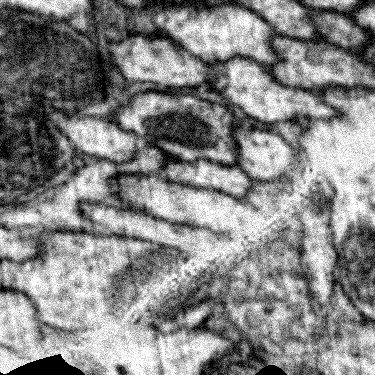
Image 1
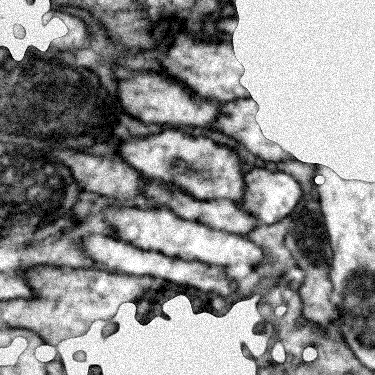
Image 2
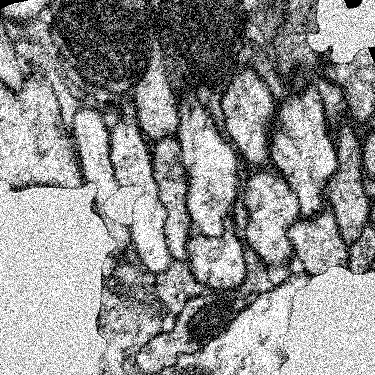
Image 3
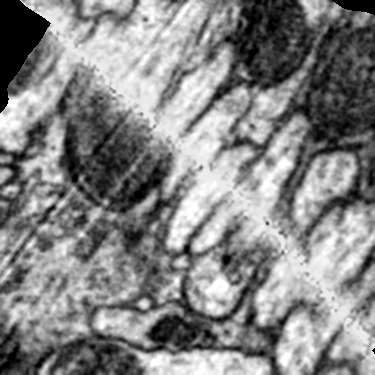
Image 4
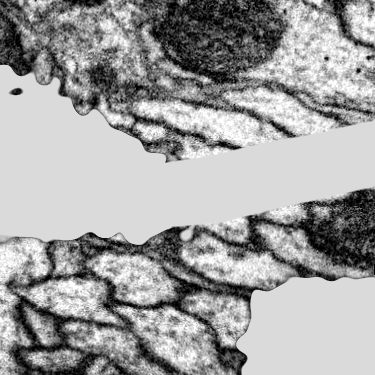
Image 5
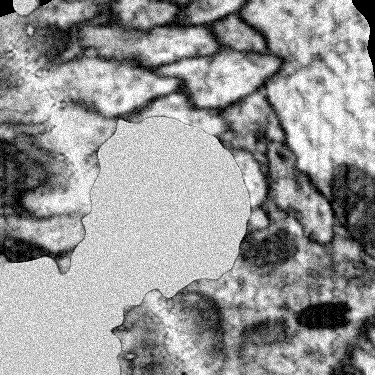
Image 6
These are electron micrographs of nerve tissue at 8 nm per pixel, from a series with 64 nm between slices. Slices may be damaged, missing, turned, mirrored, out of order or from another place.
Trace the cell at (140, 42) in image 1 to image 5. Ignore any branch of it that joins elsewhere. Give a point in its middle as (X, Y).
(238, 325)

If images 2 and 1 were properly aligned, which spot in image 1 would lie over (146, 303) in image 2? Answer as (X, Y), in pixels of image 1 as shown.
(129, 264)

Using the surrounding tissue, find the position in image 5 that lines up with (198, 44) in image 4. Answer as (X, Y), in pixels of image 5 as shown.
(318, 103)

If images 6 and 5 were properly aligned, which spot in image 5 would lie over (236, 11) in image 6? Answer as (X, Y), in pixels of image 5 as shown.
(44, 348)

